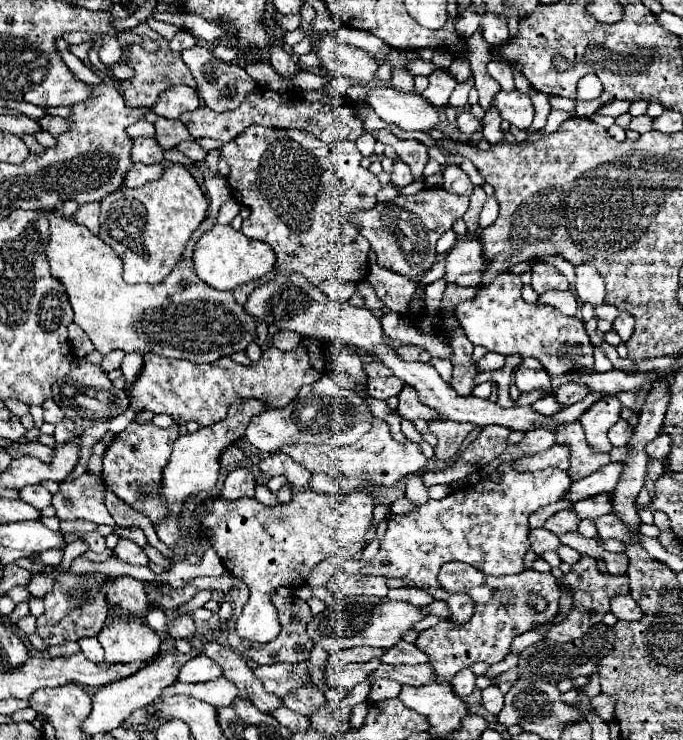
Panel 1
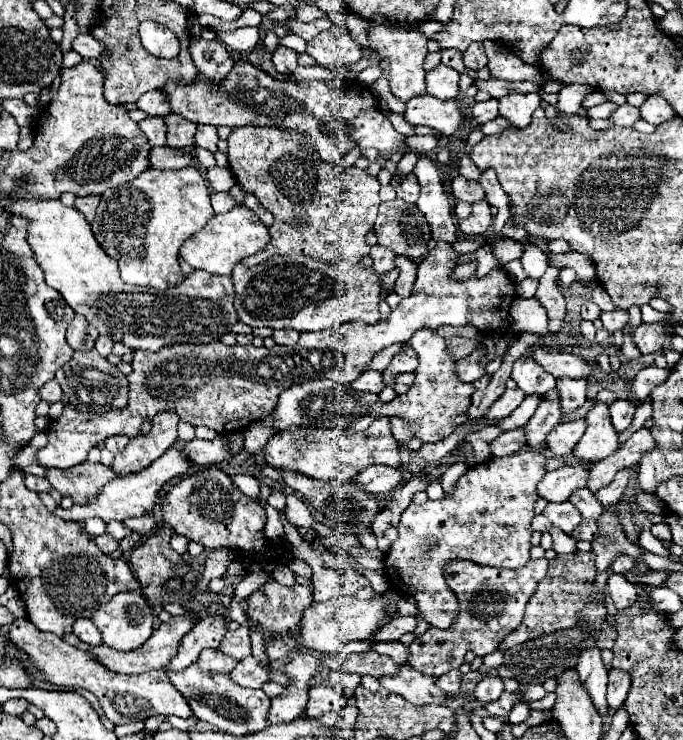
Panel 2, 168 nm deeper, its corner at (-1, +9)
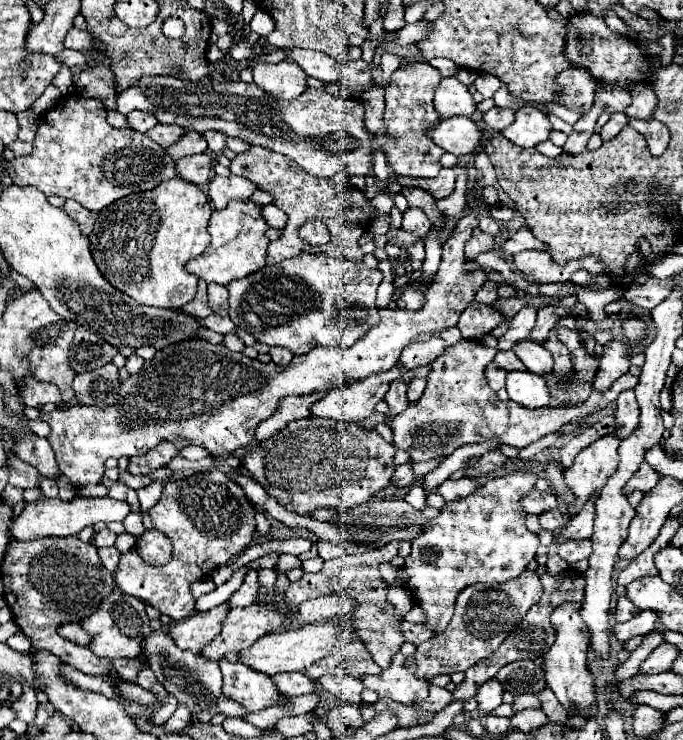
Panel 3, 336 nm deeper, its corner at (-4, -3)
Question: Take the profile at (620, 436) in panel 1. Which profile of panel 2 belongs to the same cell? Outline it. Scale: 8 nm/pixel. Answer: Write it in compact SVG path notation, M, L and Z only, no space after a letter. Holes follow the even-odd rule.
M614 400L610 404L610 416L612 416L612 424L618 432L626 430L632 424L634 418L634 406L628 400Z

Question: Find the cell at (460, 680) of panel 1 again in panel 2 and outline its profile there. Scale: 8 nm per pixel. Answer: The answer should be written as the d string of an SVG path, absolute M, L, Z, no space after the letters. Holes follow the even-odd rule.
M450 670L436 678L436 684L446 694L458 694L460 692L460 670Z

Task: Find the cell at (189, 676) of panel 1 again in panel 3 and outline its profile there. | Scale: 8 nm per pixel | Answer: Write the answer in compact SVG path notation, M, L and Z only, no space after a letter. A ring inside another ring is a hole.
M219 662L221 674L223 674L223 692L231 698L239 700L249 712L259 712L267 706L277 704L283 696L277 692L277 688L271 684L269 676L237 662Z

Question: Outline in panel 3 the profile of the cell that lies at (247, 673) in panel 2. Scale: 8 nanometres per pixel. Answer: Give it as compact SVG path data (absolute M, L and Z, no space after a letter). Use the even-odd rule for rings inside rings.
M281 672L269 676L273 684L277 684L277 690L283 696L299 696L299 694L311 694L313 692L313 682L301 674L301 672Z

